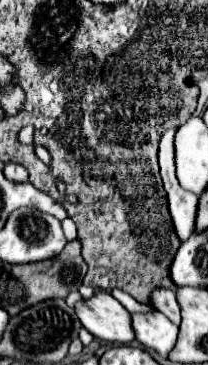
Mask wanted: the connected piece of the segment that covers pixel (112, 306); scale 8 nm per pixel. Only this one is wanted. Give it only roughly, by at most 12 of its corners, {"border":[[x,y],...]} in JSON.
{"border":[[109,292],[77,302],[83,328],[97,340],[135,340],[131,314]]}

